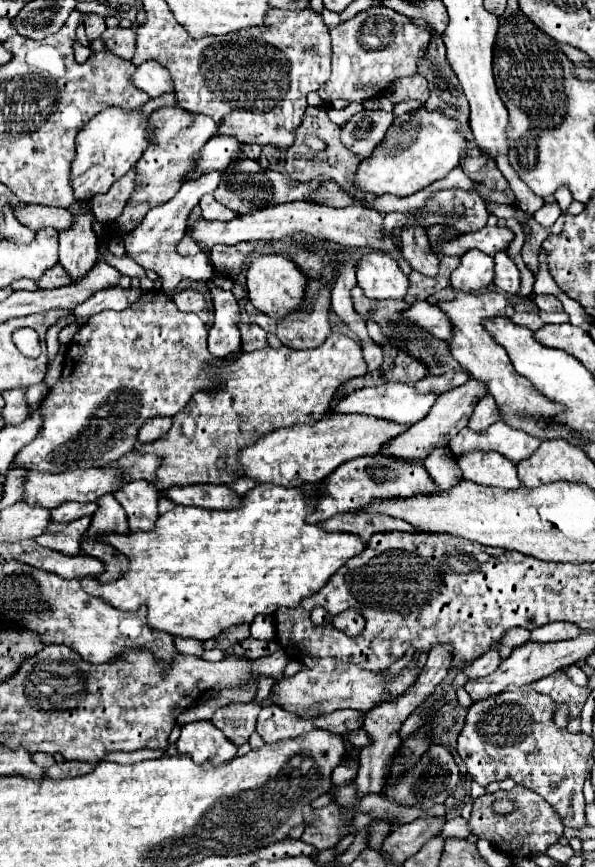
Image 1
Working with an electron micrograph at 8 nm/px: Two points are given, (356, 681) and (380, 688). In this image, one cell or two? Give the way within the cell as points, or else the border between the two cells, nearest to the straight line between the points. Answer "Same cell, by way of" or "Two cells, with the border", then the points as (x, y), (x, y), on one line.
Same cell, by way of (368, 691)

